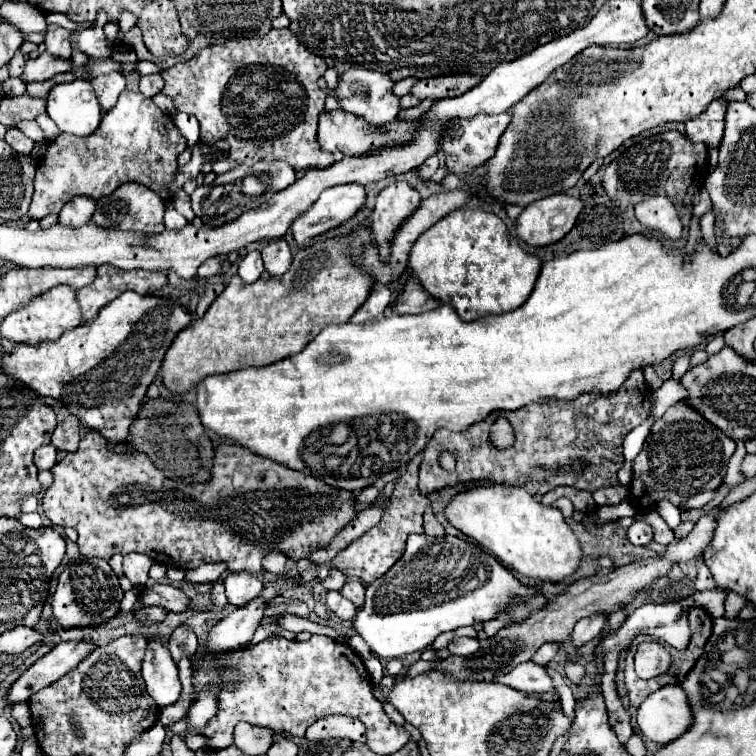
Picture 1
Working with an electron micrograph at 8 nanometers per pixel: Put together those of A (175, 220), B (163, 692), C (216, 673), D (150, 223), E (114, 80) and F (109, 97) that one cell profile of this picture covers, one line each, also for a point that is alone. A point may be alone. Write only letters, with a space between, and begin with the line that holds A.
A
B
C
D
E F

